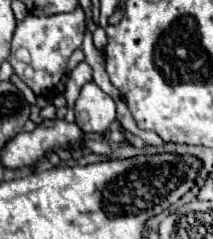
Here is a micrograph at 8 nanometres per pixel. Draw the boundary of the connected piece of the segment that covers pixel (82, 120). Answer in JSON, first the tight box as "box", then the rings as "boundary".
{"box":[75,82,115,134],"boundary":[[[87,82],[75,102],[75,122],[85,134],[103,132],[115,120],[115,102],[95,82]]]}

